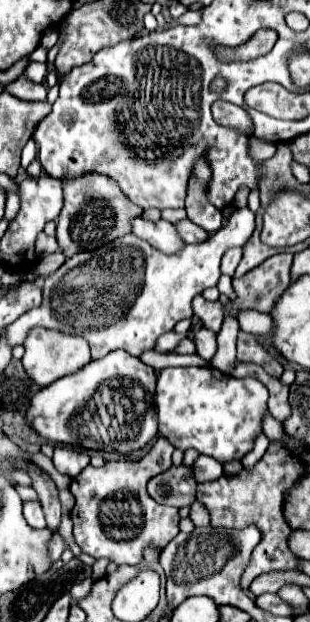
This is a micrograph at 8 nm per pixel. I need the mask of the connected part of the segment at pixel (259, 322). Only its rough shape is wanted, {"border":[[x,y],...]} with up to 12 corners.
{"border":[[256,310],[240,311],[240,329],[270,336],[272,318]]}

